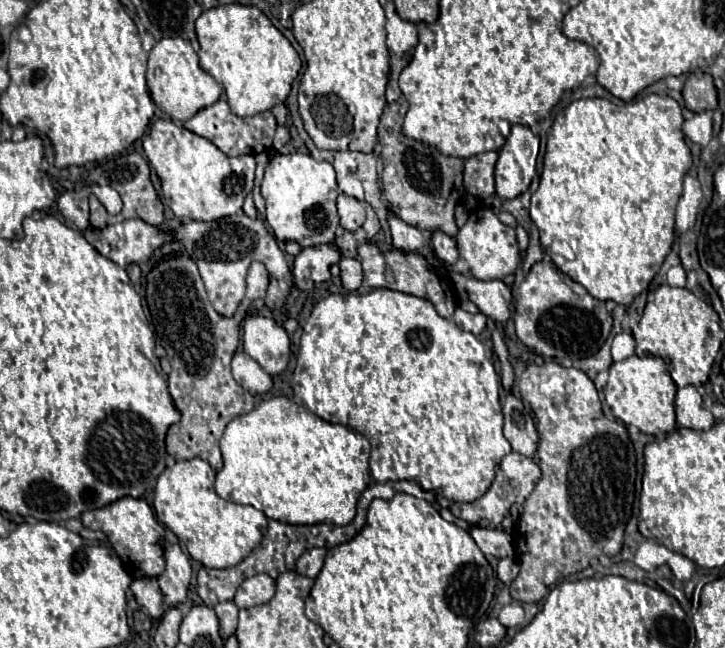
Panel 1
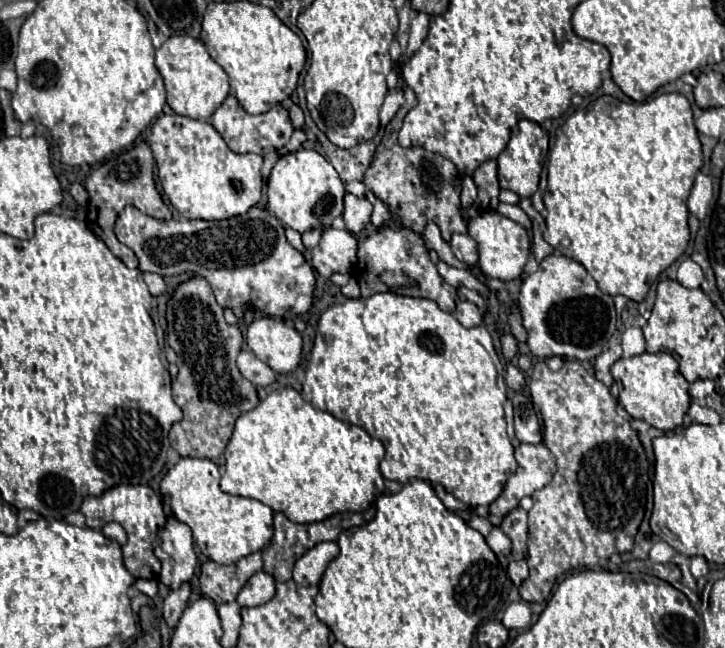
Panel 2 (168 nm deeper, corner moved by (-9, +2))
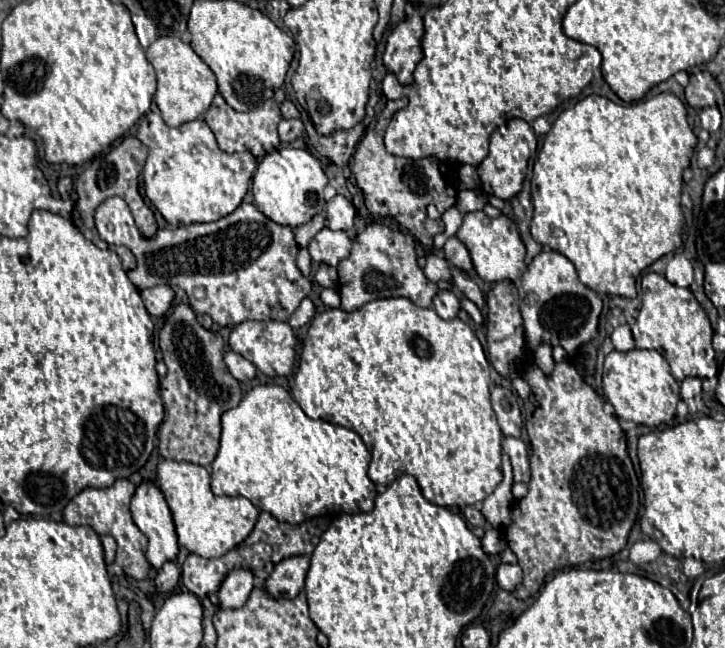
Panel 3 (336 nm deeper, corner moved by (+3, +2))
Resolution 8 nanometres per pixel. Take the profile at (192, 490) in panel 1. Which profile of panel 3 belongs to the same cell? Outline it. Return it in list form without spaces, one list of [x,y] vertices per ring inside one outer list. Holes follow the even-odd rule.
[[[162,460],[156,468],[158,488],[162,490],[178,534],[178,544],[202,558],[218,558],[236,548],[252,532],[260,510],[246,498],[214,496],[210,492],[210,474],[204,466],[178,460]]]

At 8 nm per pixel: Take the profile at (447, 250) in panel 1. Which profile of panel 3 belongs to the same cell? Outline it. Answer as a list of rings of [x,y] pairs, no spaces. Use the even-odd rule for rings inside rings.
[[[448,238],[446,244],[444,244],[444,252],[446,252],[446,260],[450,264],[454,264],[456,268],[464,270],[464,272],[470,272],[472,270],[472,260],[470,260],[470,254],[466,250],[466,246],[456,238]]]

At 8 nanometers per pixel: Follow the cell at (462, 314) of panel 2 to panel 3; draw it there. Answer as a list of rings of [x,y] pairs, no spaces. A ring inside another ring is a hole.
[[[442,290],[442,292],[438,292],[436,298],[434,298],[434,310],[438,312],[440,318],[450,320],[450,318],[456,318],[456,316],[458,316],[458,312],[462,310],[462,306],[460,306],[460,300],[456,298],[454,292]]]

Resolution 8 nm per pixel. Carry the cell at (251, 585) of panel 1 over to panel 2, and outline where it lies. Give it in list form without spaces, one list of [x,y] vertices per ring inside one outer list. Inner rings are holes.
[[[256,572],[240,590],[236,602],[246,608],[260,606],[266,604],[274,596],[274,592],[274,578],[268,572]]]

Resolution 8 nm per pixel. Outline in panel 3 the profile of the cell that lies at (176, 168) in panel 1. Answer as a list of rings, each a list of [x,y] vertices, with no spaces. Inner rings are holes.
[[[150,112],[140,118],[136,136],[148,146],[148,158],[142,170],[144,192],[168,224],[214,222],[242,204],[256,170],[256,158],[250,152],[222,152],[204,120],[198,118],[178,128],[170,128],[160,114]]]

